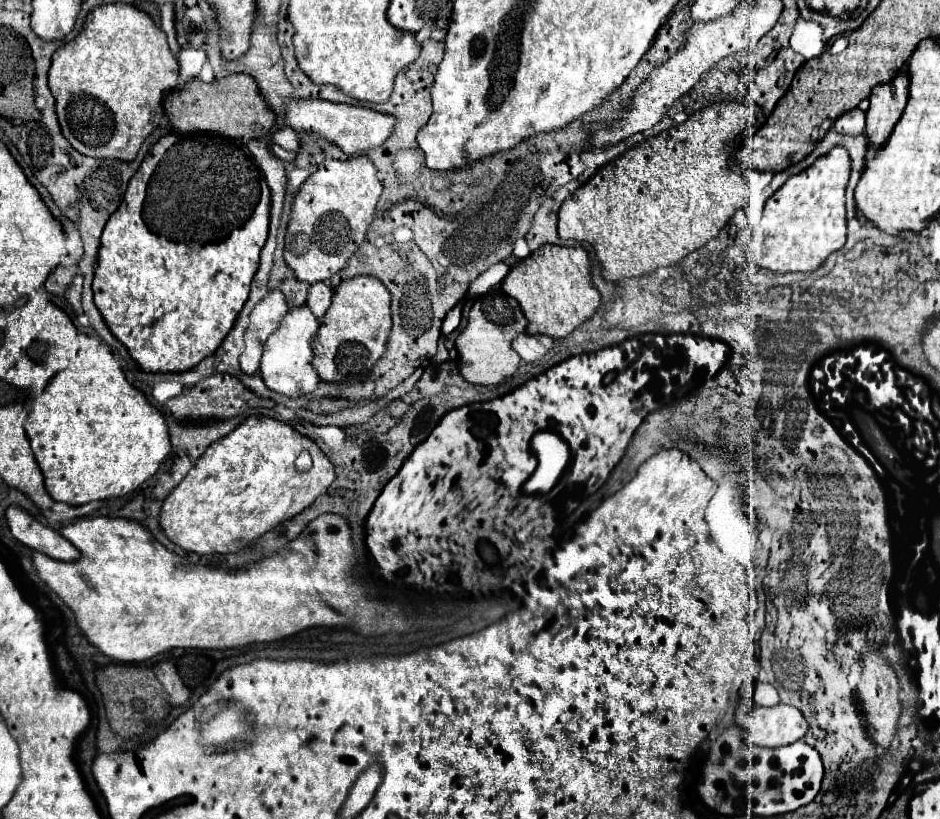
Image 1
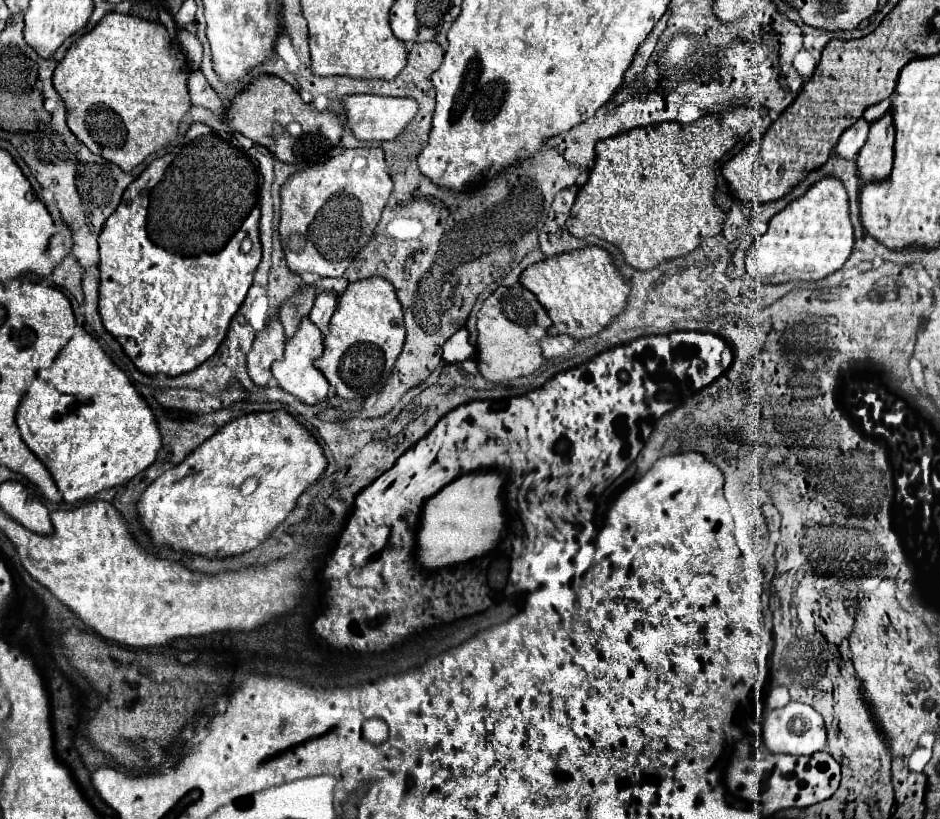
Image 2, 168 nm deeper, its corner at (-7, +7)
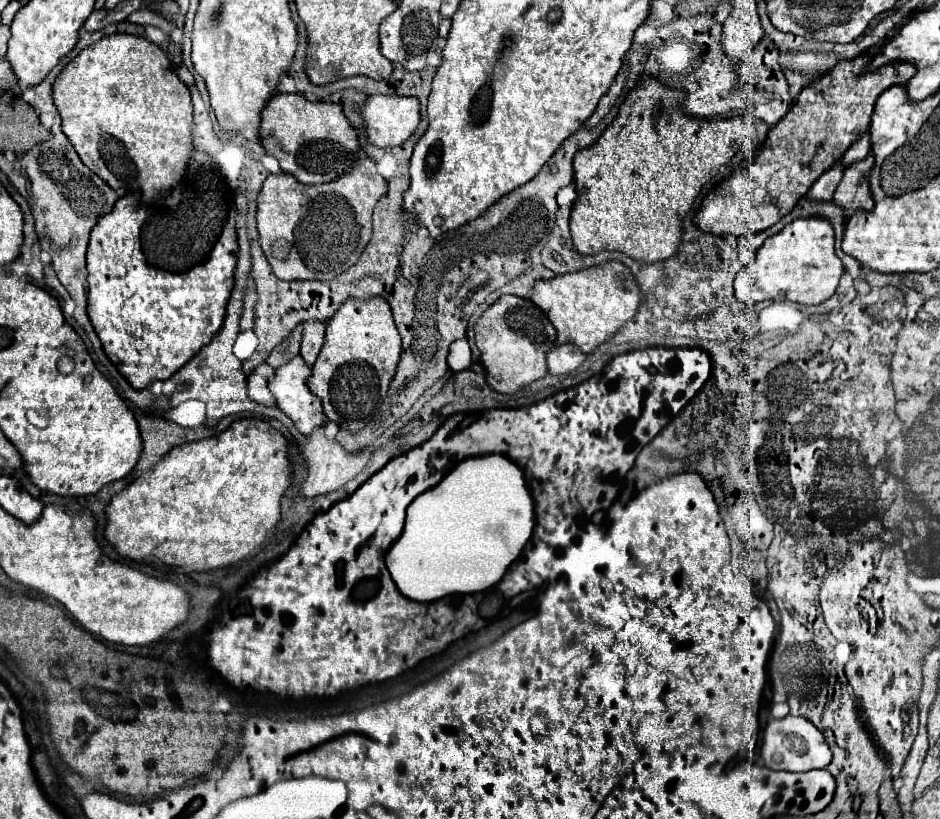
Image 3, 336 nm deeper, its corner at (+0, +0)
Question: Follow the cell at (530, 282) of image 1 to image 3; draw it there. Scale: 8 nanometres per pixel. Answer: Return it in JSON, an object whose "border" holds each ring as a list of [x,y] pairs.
{"border":[[[607,261],[581,271],[555,275],[553,279],[541,279],[531,289],[531,301],[547,313],[557,331],[557,345],[575,345],[583,353],[591,353],[599,343],[611,339],[635,315],[639,299],[639,287],[621,261]]]}

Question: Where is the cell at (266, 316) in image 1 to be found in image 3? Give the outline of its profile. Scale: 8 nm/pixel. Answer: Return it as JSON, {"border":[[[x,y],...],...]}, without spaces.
{"border":[[[269,363],[259,365],[259,369],[253,369],[251,375],[247,377],[247,389],[249,389],[249,399],[261,405],[275,405],[275,399],[271,391],[267,389],[269,377],[275,373],[275,369]]]}

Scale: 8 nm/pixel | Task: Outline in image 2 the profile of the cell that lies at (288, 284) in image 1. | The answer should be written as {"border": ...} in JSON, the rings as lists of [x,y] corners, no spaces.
{"border":[[[306,288],[306,290],[300,290],[292,302],[286,304],[286,308],[282,308],[282,314],[280,314],[280,322],[284,326],[284,334],[286,334],[286,340],[290,340],[296,330],[298,330],[298,324],[310,314],[312,310],[312,302],[314,302],[314,288]]]}

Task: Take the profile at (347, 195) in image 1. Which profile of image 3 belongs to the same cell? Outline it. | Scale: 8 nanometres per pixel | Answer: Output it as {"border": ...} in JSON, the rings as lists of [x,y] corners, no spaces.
{"border":[[[371,157],[357,159],[351,171],[339,175],[335,181],[323,185],[303,185],[293,175],[269,175],[263,183],[259,193],[259,211],[257,211],[257,229],[259,229],[259,243],[261,249],[273,267],[275,277],[283,281],[293,279],[319,279],[329,281],[347,271],[359,255],[363,253],[365,245],[371,239],[371,213],[375,203],[387,191],[387,181],[379,175],[377,165]]]}

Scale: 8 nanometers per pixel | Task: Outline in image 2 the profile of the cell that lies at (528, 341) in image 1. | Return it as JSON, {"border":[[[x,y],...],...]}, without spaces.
{"border":[[[546,336],[542,338],[542,352],[544,358],[558,358],[568,354],[576,346],[576,340],[570,336]]]}

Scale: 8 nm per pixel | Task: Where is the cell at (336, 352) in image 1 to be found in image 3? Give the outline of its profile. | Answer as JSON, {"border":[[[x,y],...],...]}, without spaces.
{"border":[[[383,297],[345,301],[327,323],[325,345],[309,377],[309,389],[323,401],[327,419],[351,431],[365,427],[387,395],[399,355],[401,337],[387,301]]]}

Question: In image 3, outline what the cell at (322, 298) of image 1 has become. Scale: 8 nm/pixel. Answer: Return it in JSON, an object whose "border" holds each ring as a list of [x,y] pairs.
{"border":[[[307,321],[301,341],[301,357],[307,361],[307,365],[313,365],[325,339],[325,323],[319,321]]]}

